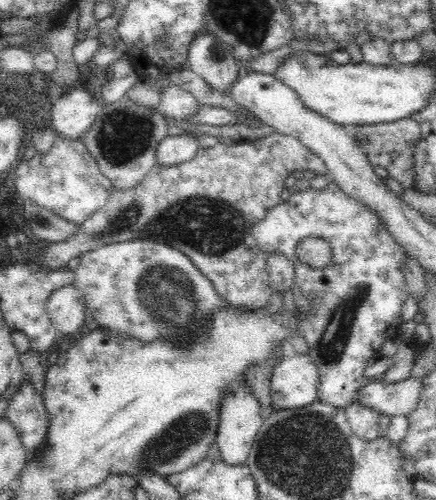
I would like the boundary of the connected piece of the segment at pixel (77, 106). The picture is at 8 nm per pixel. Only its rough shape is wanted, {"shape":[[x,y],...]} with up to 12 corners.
{"shape":[[72,87],[52,106],[48,126],[68,140],[82,139],[102,104]]}

